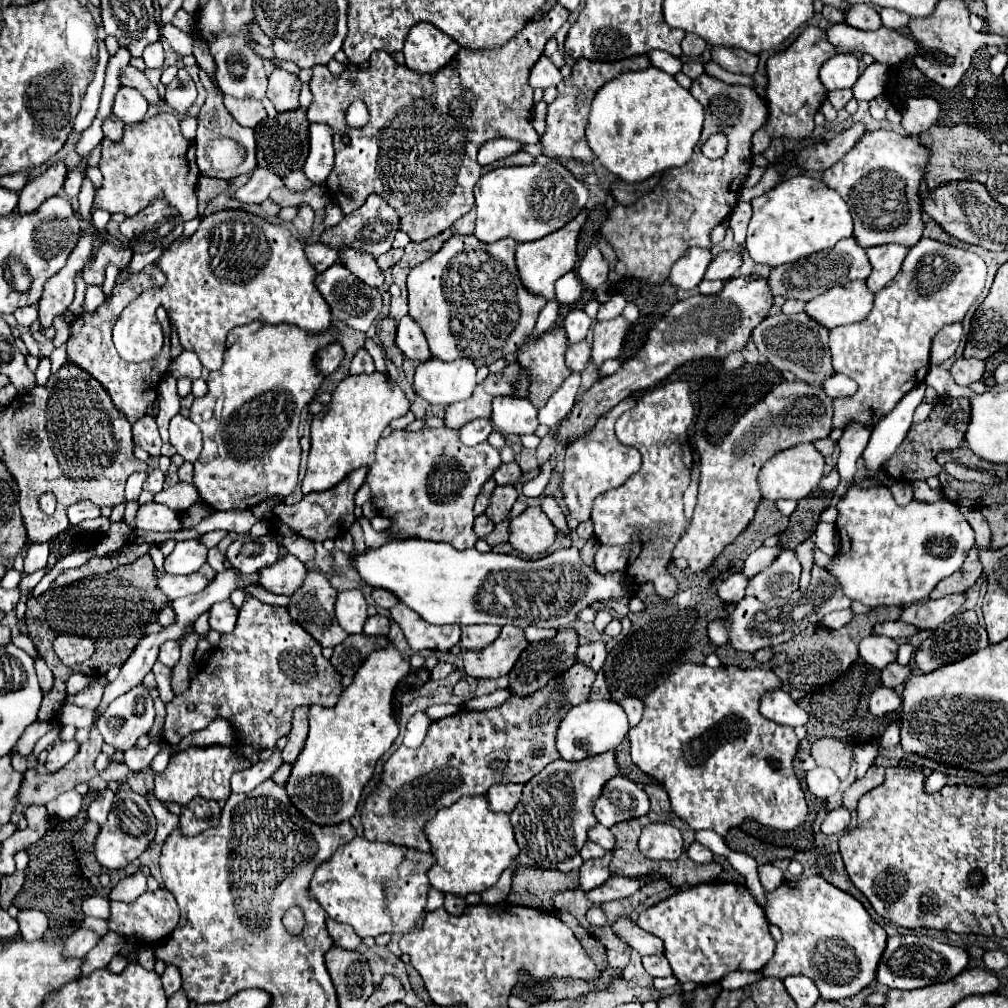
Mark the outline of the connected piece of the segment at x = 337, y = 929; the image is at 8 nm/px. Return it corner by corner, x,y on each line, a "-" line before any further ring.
327,920
327,930
337,946
343,946
345,950
357,950
361,946
361,938
351,930
347,924
339,924
335,920

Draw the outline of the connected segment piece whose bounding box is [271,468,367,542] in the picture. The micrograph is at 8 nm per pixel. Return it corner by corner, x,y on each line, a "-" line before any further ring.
367,468
353,470
347,478
343,478
343,482
339,482
337,486
333,486
325,492
311,492
299,504
293,504
293,506
287,506
287,504
275,506
271,522
273,524
275,522
285,522
287,526
293,528
293,532
297,532
299,536
305,536
309,540
315,540
315,542
323,542
325,538
341,536
355,522
355,514
353,514
353,510
355,510
355,492
365,482
365,474
367,474

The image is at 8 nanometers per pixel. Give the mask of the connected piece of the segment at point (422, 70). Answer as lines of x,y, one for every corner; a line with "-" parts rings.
419,22
405,40
405,66
417,74
437,74
451,58
455,58
457,50
459,44
445,32
439,32
433,24

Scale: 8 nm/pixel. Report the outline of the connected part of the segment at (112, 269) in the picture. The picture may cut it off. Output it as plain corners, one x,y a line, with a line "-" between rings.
108,264
105,271
105,281
102,286
106,299
110,298
111,292
116,282
119,268
113,264

